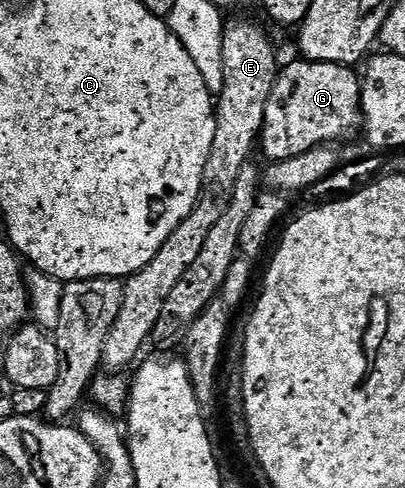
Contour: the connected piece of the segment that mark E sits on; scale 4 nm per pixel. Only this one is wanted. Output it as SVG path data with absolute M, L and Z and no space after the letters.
M245 17L230 20L223 35L223 91L215 101L215 143L211 143L211 155L207 167L203 167L203 183L200 199L183 223L168 236L167 242L156 253L145 268L124 280L124 297L119 317L105 341L102 362L111 371L123 371L140 353L145 343L152 338L155 324L163 313L163 305L183 275L199 259L208 232L227 211L227 205L234 195L239 171L250 164L249 157L258 148L261 128L267 111L267 99L271 99L273 85L277 82L279 64L273 41L253 21Z

